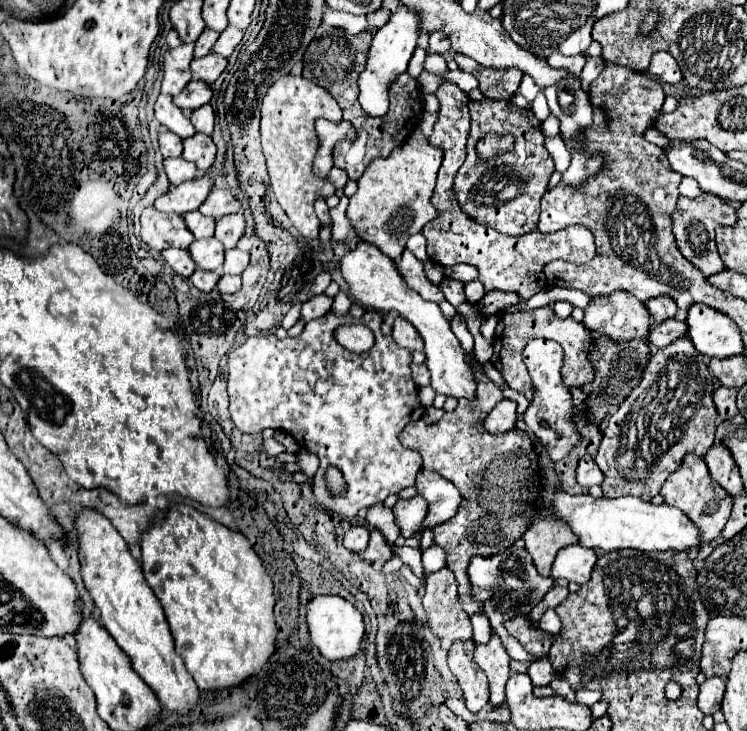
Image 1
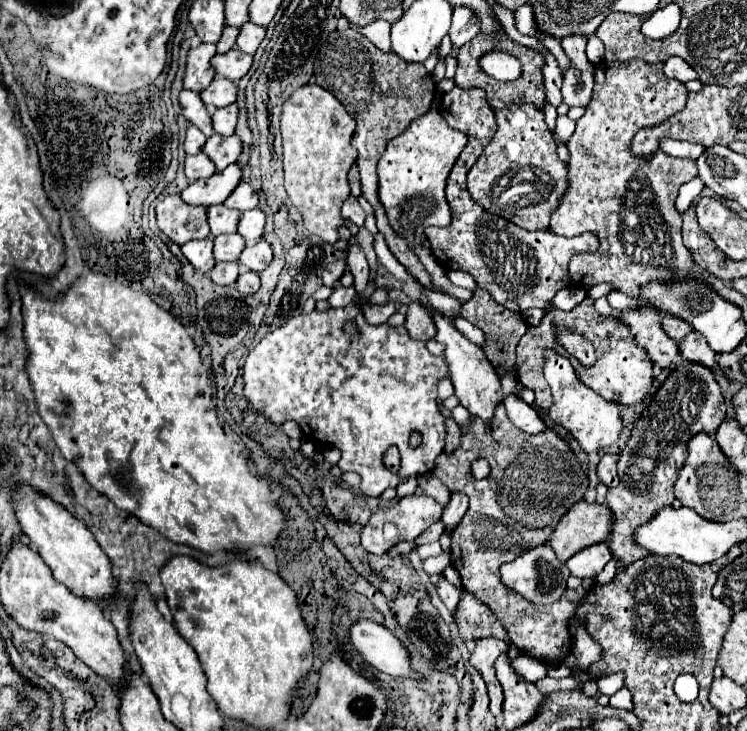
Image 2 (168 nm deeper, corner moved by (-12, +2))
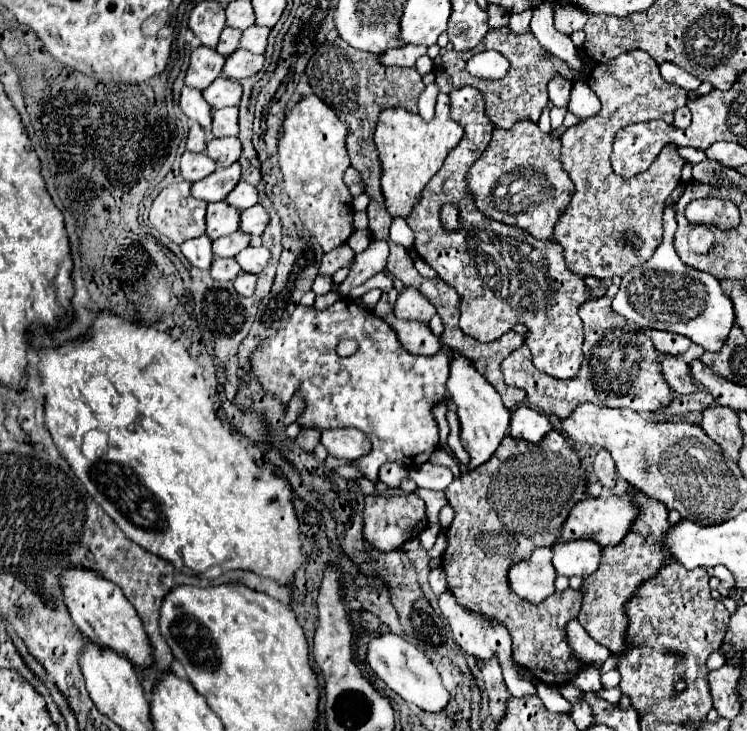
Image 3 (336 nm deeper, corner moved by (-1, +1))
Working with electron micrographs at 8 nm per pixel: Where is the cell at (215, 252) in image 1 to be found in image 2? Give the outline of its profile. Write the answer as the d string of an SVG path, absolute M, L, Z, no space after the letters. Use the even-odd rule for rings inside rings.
M238 233L214 237L214 257L216 257L216 261L238 261L244 247L246 247L244 239Z

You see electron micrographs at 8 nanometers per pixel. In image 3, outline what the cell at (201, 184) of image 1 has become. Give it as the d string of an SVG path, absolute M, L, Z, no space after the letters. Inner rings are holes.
M239 162L231 164L229 168L219 168L213 174L205 176L199 182L193 182L191 186L191 196L205 200L205 202L219 202L225 200L225 196L235 188L235 184L239 182L239 174L241 174L241 166Z

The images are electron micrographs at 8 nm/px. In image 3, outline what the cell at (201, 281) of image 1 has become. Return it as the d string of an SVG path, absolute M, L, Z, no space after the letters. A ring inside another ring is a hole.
M215 258L209 270L213 280L235 280L239 272L241 266L233 258Z

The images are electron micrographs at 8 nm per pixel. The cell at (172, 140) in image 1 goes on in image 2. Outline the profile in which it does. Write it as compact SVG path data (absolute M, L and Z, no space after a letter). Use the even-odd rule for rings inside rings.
M190 125L188 133L186 133L186 141L184 141L186 153L198 153L198 151L202 151L206 139L208 137L204 133L200 133L200 129L196 129L196 125Z

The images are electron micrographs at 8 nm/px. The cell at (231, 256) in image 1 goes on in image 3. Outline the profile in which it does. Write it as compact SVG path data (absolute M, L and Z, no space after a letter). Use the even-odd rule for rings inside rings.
M247 246L245 250L241 250L235 260L237 264L245 270L245 272L251 272L251 274L259 274L265 266L267 266L267 260L269 260L269 250L265 246Z

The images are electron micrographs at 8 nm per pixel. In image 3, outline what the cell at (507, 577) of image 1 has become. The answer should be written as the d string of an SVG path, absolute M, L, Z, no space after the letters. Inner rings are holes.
M537 548L527 560L521 560L509 570L511 590L527 602L543 602L555 592L555 568L551 564L553 548Z

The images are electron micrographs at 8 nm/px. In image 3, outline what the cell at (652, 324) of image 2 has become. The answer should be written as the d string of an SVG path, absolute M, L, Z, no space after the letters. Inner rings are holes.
M693 343L690 348L680 356L659 354L661 374L663 374L665 382L667 382L677 394L689 394L689 392L695 390L695 386L693 386L693 382L691 382L691 378L689 378L689 364L695 358L700 358L703 353L703 348Z

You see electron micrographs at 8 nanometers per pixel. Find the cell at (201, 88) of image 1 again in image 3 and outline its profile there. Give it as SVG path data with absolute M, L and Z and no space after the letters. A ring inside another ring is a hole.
M219 76L211 86L203 90L203 98L211 108L225 108L237 106L241 98L241 84L237 80L229 80Z

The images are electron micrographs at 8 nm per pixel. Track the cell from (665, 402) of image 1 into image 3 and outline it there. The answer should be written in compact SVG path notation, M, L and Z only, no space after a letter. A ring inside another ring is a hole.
M629 486L629 488L633 498L637 500L637 518L633 520L627 536L619 544L603 547L601 564L597 572L593 572L583 582L583 590L585 590L583 606L577 616L581 626L587 630L587 634L593 640L597 640L601 646L609 648L613 654L625 648L623 638L625 638L627 618L625 618L623 604L631 598L633 590L641 582L645 582L645 578L651 578L653 574L657 574L661 566L671 562L671 558L665 558L665 552L661 550L661 538L663 538L665 526L669 526L667 506L657 498L643 494L635 486Z

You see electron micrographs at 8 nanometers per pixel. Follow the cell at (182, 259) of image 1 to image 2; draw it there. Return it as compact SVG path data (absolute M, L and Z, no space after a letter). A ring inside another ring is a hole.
M206 237L200 241L188 241L186 245L182 245L182 253L196 269L208 273L216 265L216 259L212 255L212 245L214 245L212 237Z

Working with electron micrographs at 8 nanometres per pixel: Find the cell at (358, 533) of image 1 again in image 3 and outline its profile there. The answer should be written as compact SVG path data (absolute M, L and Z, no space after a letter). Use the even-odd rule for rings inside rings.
M393 494L393 496L365 496L365 510L363 510L363 540L379 550L389 552L399 548L403 542L417 536L427 526L425 516L425 502L417 494Z

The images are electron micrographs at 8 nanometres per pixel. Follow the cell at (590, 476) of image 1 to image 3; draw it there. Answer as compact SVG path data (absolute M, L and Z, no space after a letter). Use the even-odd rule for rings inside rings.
M599 450L597 458L593 462L593 468L595 468L595 474L597 474L601 486L605 486L605 488L615 486L615 480L617 480L615 462L613 462L613 458L611 458L611 454L607 450Z

